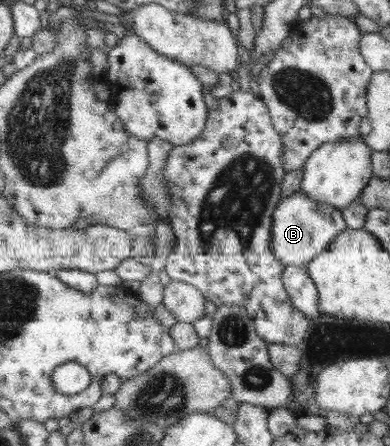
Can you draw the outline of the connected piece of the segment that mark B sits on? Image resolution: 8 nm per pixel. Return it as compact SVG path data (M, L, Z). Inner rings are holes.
M303 191L283 198L273 217L273 249L275 256L286 266L308 265L317 255L326 252L331 243L347 228L343 210L329 203L315 203Z

